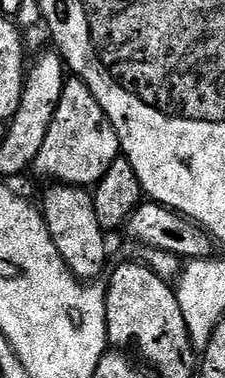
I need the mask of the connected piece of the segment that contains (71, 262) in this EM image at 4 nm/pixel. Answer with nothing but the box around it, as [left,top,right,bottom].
[43,185,106,281]

